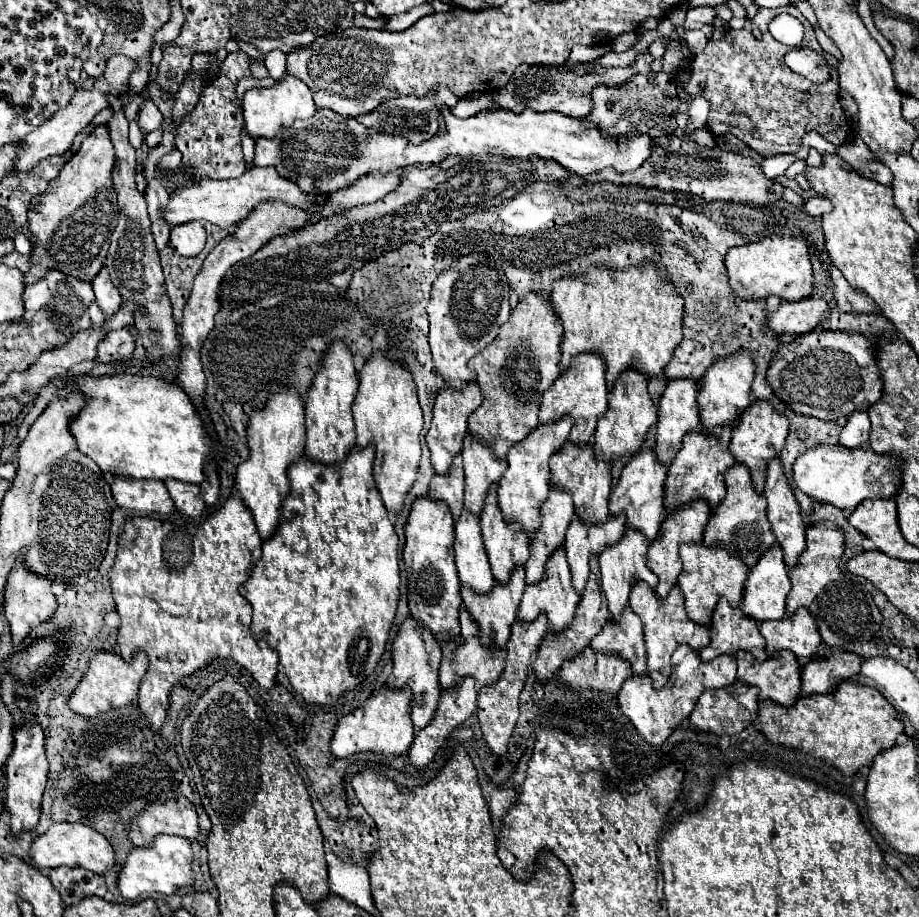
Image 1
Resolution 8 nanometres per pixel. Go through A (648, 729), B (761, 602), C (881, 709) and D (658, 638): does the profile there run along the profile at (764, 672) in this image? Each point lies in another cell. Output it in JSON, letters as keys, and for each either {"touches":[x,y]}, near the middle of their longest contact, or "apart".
{"A":{"touches":[736,667]},"B":"apart","C":{"touches":[779,704]},"D":"apart"}

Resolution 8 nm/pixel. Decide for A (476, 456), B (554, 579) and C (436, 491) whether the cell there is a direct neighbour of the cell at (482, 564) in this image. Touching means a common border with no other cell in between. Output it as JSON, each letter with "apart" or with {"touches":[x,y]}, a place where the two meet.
{"A":{"touches":[470,511]},"B":"apart","C":{"touches":[459,515]}}

